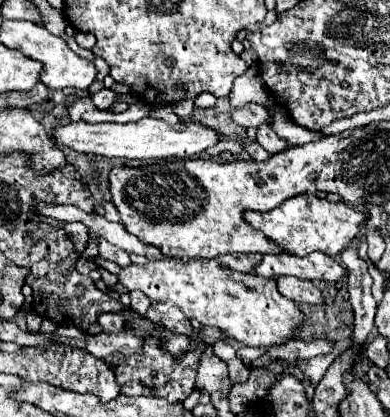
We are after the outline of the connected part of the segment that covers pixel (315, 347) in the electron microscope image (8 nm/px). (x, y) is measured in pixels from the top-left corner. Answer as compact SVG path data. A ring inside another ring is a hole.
M294 339L285 345L275 346L268 349L262 356L252 360L253 368L268 366L276 359L285 359L295 362L296 359L309 359L317 355L329 354L334 348L334 342L328 340L313 340L304 343L302 340Z

